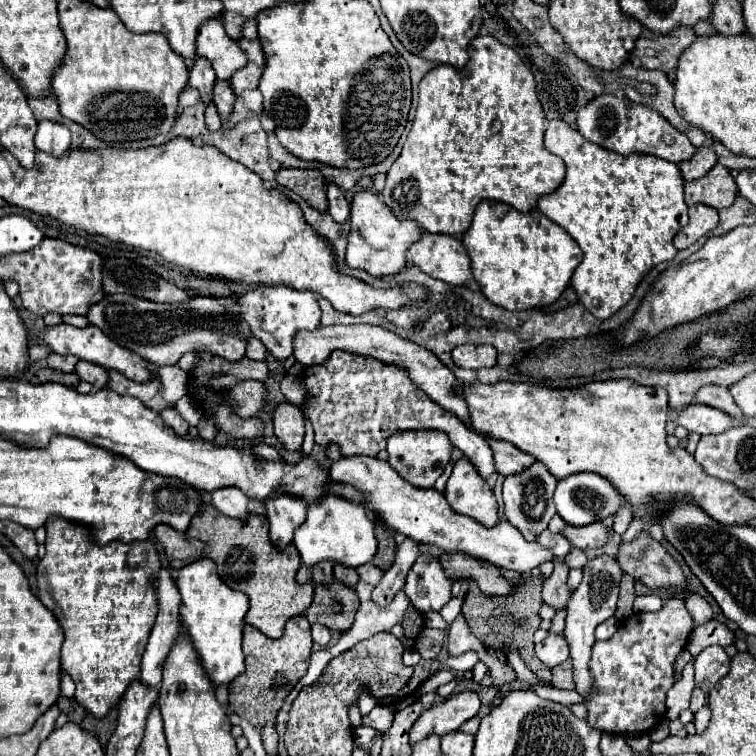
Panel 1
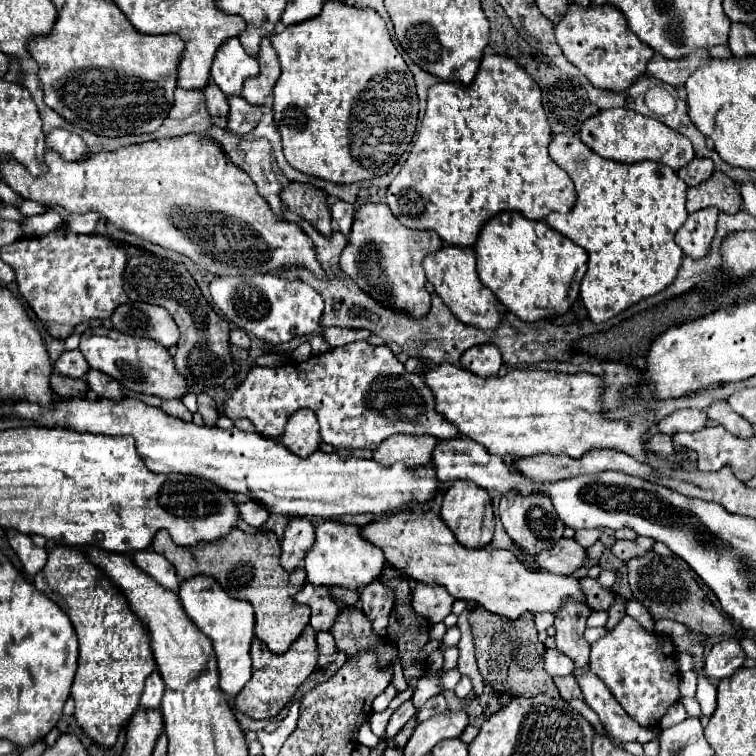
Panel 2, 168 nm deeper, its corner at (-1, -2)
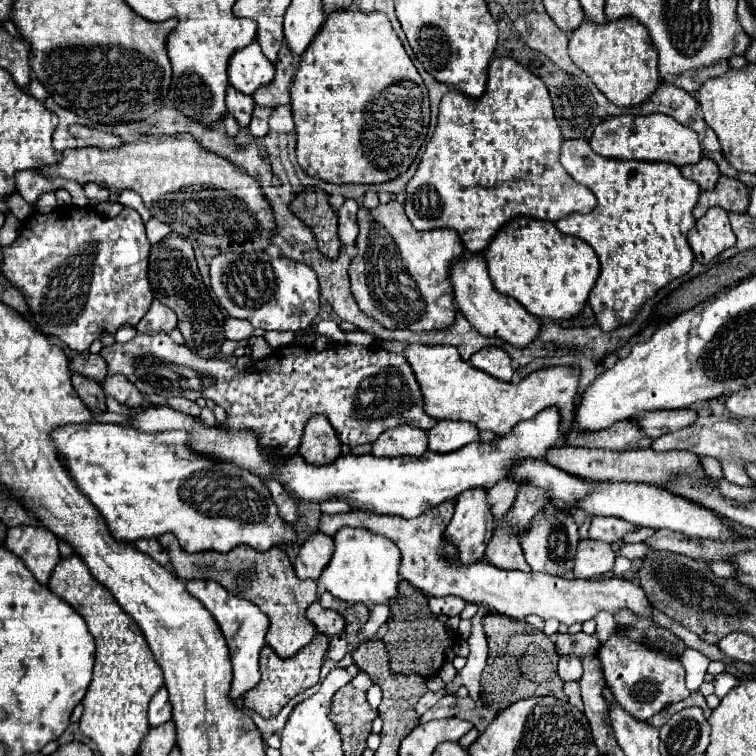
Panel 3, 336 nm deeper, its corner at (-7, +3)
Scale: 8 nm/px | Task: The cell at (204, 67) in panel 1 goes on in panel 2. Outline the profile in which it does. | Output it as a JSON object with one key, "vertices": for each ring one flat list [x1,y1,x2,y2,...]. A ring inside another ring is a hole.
{"vertices":[[208,82,204,88,206,94,206,108,210,112,210,116,228,116,228,104,226,104,226,96,220,92,220,88,214,82]]}

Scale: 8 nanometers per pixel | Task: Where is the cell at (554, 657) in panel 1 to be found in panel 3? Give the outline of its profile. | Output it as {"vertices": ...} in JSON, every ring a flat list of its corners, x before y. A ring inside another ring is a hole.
{"vertices":[[560,657,558,675,562,681,580,681,582,677,582,661,578,657]]}

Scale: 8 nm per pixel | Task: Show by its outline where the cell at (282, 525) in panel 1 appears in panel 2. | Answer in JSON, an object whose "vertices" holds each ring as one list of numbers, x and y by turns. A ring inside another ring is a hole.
{"vertices":[[290,516,284,538,282,538,282,556,280,564,284,570,296,570,300,568,298,562,302,562,308,546,314,542,314,524,306,516]]}

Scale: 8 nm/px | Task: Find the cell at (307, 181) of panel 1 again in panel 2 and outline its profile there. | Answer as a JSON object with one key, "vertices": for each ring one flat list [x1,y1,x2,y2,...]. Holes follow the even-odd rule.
{"vertices":[[288,182,280,198,290,210,308,220,316,230,320,230,324,236,330,236,332,232,330,210,326,196,320,188,306,182]]}

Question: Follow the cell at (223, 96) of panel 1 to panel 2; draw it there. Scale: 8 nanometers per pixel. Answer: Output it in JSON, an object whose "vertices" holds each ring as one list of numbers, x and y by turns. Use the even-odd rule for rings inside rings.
{"vertices":[[228,96,228,130,230,132,244,132,248,134,260,122,260,108,248,104,242,96]]}

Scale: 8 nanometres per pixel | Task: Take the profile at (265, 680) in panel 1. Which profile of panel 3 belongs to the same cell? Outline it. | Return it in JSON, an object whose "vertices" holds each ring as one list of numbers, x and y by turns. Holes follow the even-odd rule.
{"vertices":[[316,635,312,639,310,645,306,645,304,649,300,649,294,657,290,659,280,659,268,645,262,649,260,653,260,673,262,673,262,679,260,683,248,691,244,695,244,707,246,709,252,709,256,711,258,715,262,715,264,719,270,719,274,715,278,715,282,711,282,707,292,699,296,697,298,693,314,687,318,683,318,675,320,675,320,667,322,667,322,661,326,657,326,651,328,651,328,643,330,639,326,635]]}

